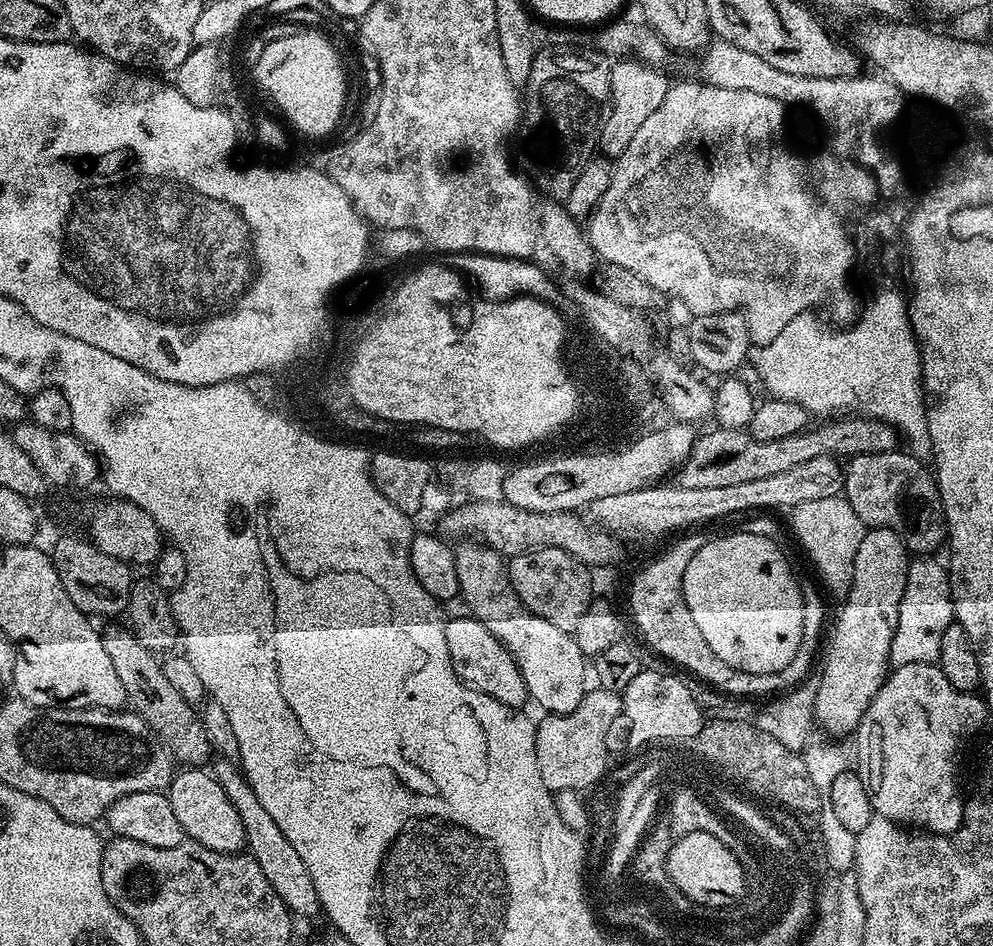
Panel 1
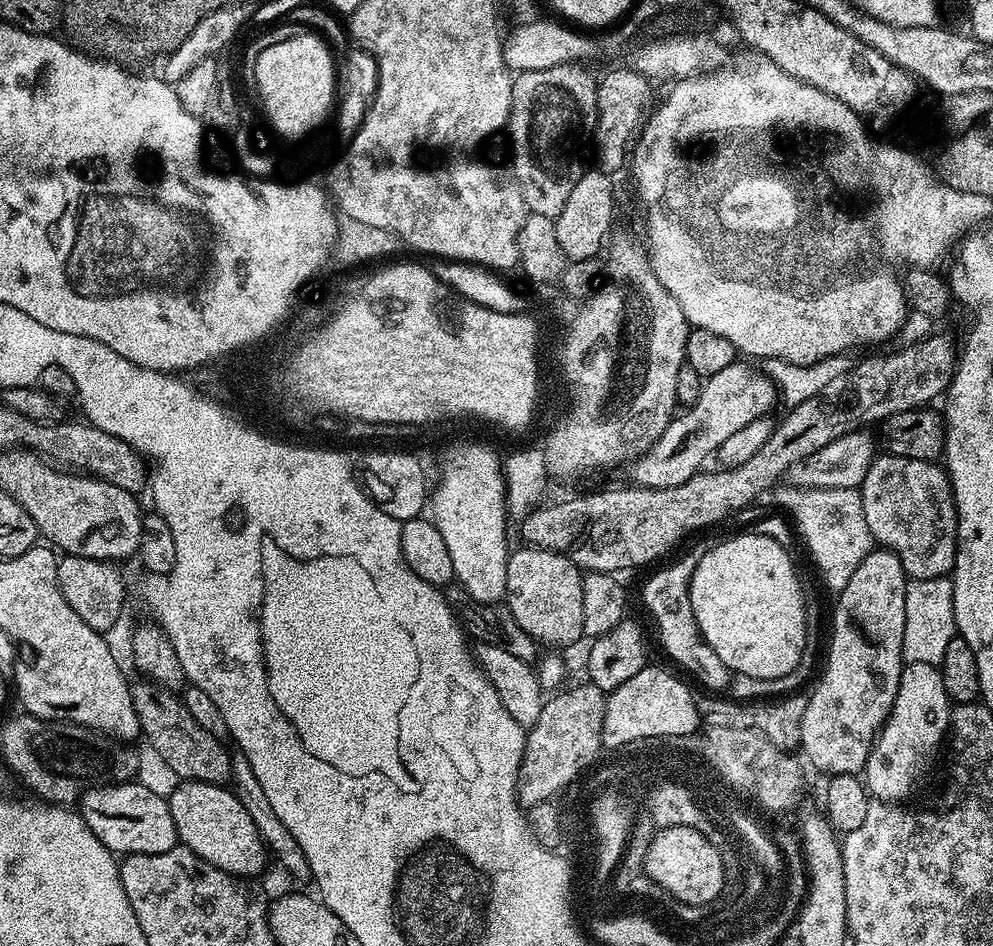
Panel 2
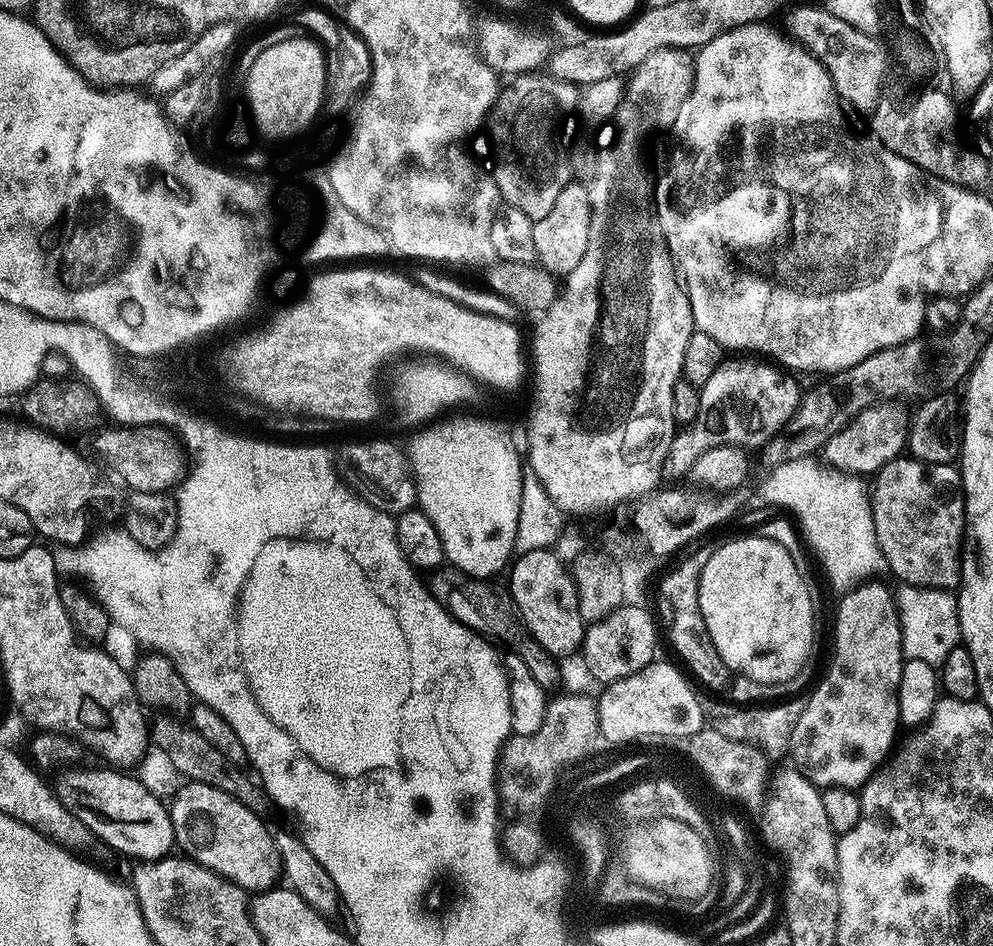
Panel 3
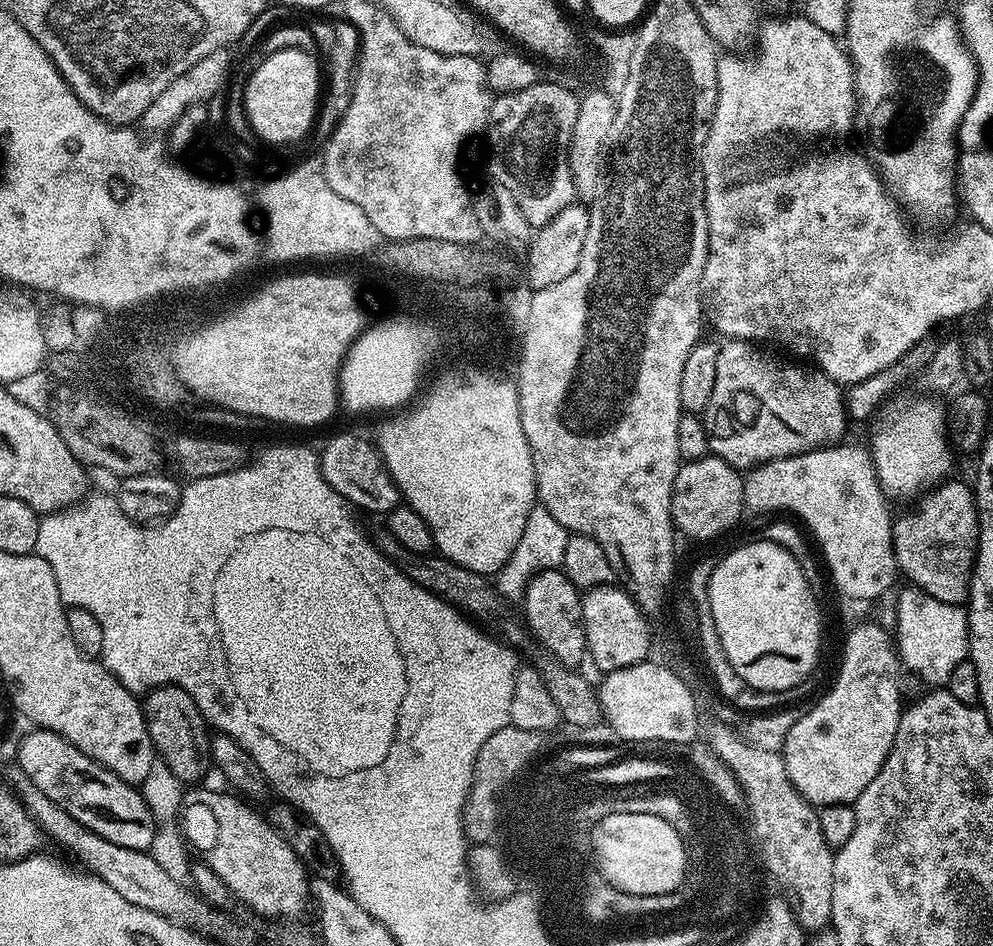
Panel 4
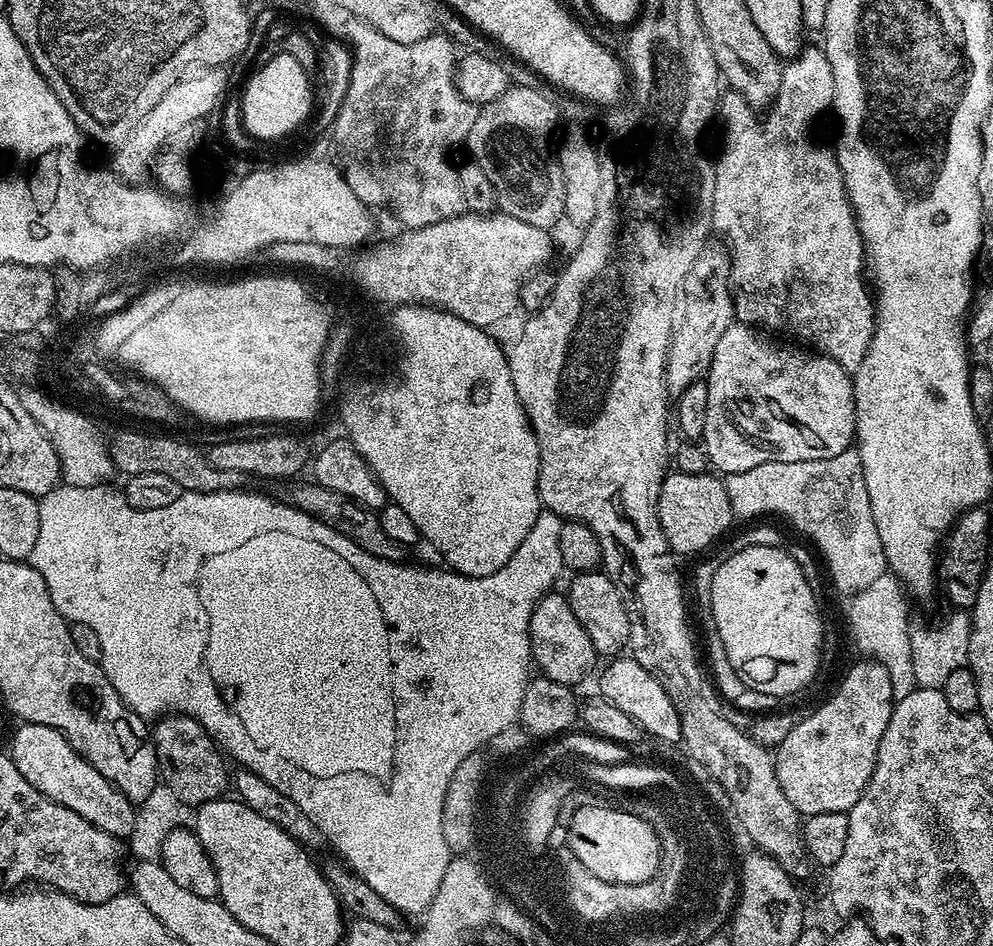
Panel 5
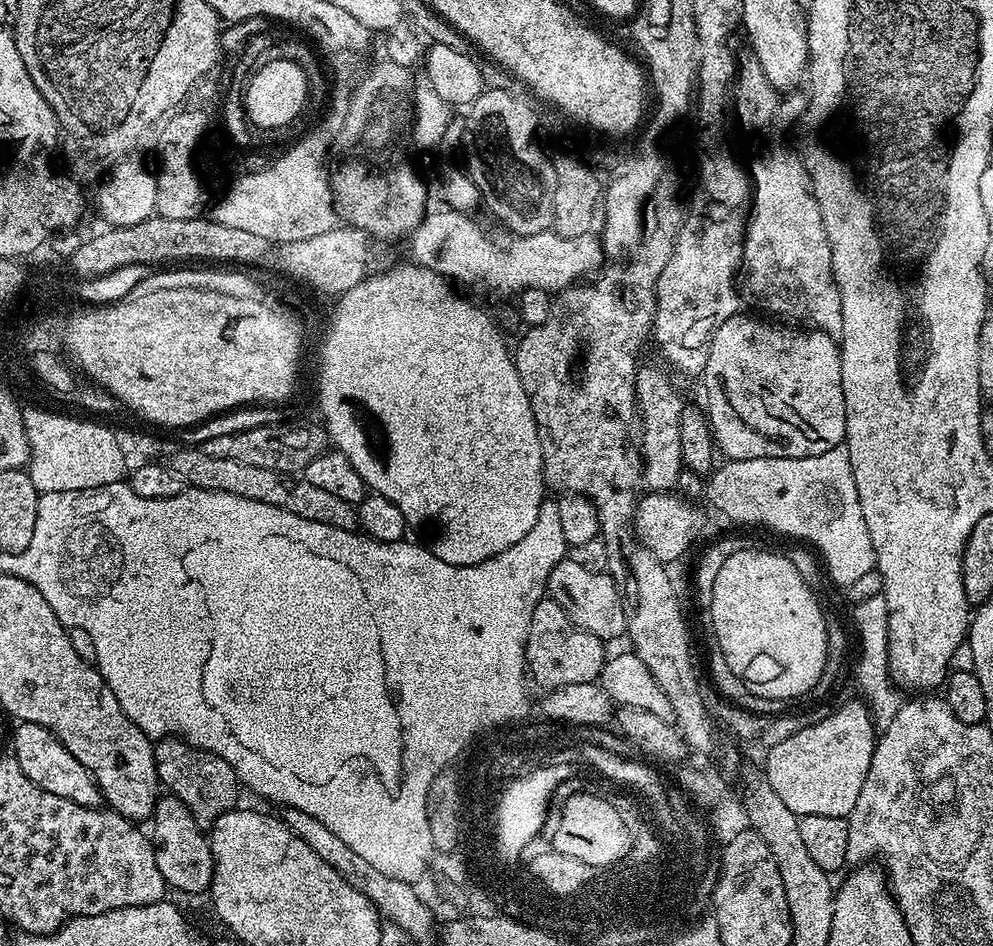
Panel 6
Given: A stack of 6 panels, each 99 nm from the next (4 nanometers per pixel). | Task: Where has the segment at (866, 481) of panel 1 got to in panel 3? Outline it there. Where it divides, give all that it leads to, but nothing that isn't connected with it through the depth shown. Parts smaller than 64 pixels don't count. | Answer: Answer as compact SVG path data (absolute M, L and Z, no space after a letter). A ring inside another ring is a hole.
M915 458L904 459L886 462L870 484L874 534L878 534L884 564L904 586L959 589L960 553L966 531L960 469L955 463L926 464Z

